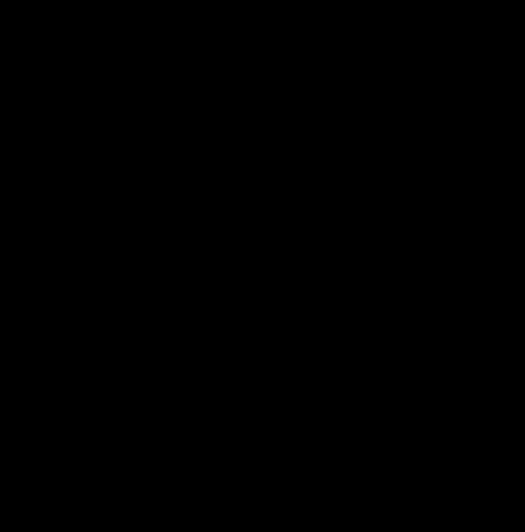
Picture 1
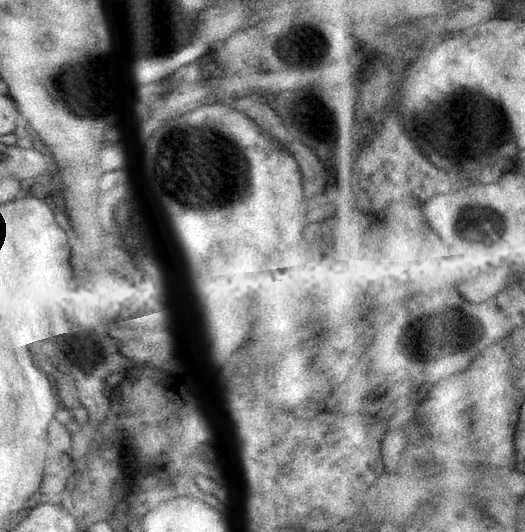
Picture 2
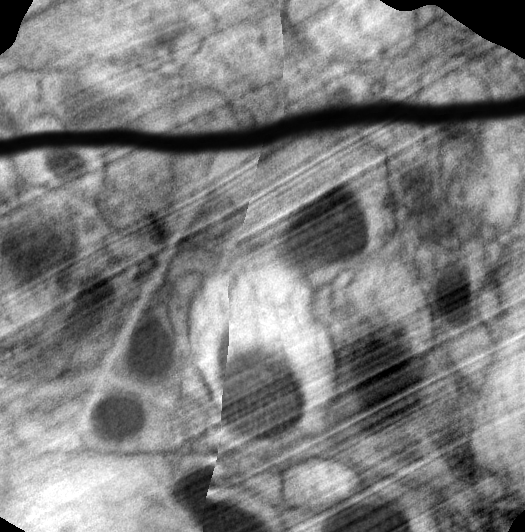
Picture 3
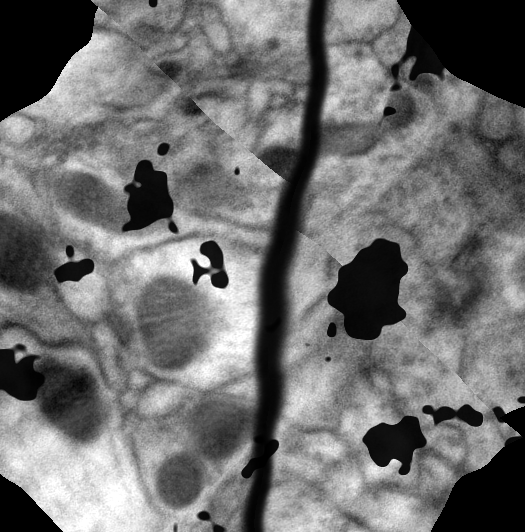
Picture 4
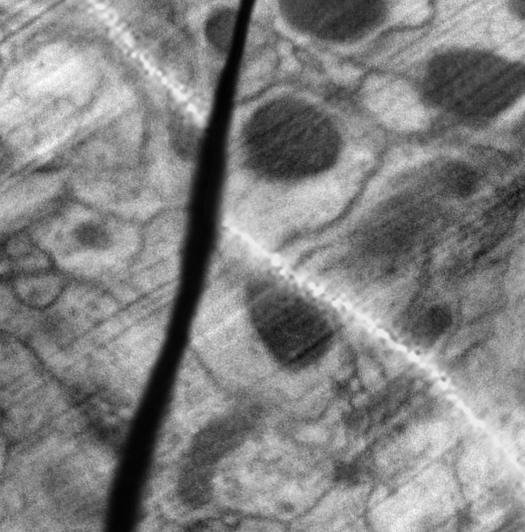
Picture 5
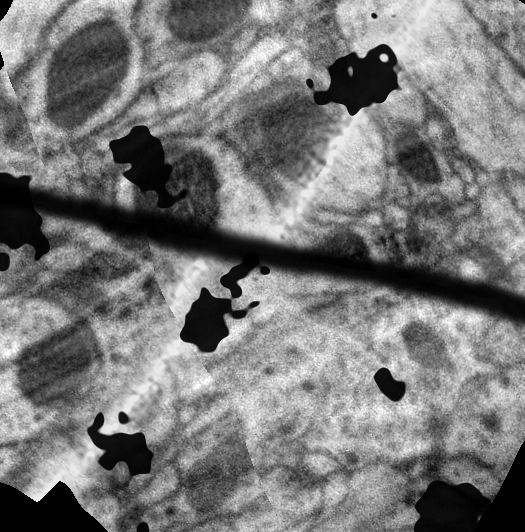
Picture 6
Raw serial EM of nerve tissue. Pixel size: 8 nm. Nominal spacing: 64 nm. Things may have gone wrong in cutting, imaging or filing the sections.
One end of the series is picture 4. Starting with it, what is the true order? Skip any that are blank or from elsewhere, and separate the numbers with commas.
4, 5, 3, 6, 2

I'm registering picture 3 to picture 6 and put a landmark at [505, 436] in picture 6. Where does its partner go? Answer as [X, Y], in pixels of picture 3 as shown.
[359, 4]

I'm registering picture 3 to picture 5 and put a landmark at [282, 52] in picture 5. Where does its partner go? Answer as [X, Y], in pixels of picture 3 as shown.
[202, 440]

